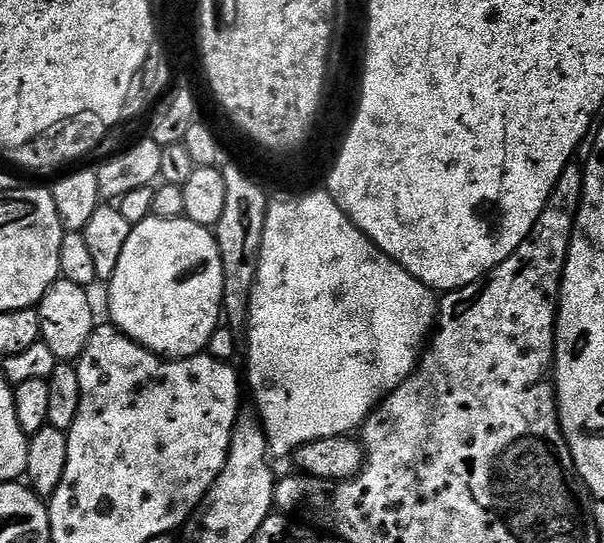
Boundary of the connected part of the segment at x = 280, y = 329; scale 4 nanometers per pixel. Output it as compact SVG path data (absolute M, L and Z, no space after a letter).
M312 196L305 200L293 201L289 204L276 204L272 208L270 217L268 217L267 236L264 237L264 255L261 260L261 266L258 267L257 280L252 283L252 292L248 295L248 310L246 313L246 329L248 328L248 364L252 367L252 392L256 395L256 408L258 419L264 426L264 434L268 439L268 451L273 457L288 456L291 457L296 449L304 444L309 444L315 440L325 440L331 436L348 436L355 433L357 429L363 425L364 421L376 408L384 397L389 396L391 392L399 386L402 382L406 382L406 378L412 375L418 367L418 361L422 355L422 349L425 347L426 341L430 336L430 329L433 327L434 321L438 316L438 300L434 295L432 289L427 288L422 282L418 282L418 278L414 278L408 271L402 267L398 262L393 264L388 263L380 253L372 251L372 247L368 247L364 239L361 239L359 232L353 231L352 225L344 220L344 217L337 212L336 205L332 204L326 196Z

